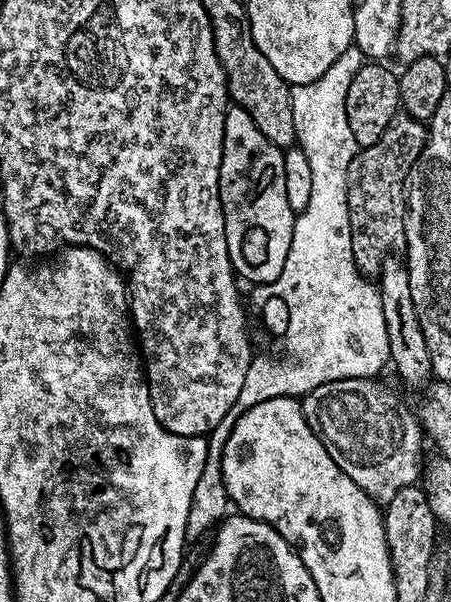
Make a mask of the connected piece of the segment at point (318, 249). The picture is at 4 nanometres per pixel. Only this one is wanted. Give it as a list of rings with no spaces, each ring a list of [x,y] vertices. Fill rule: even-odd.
[[[355,44],[346,48],[318,80],[305,86],[292,86],[292,107],[294,108],[294,128],[296,142],[302,152],[306,152],[306,160],[310,160],[310,172],[317,176],[314,188],[310,191],[310,204],[296,214],[294,232],[290,240],[290,252],[286,252],[286,264],[282,268],[282,276],[270,283],[270,290],[275,297],[286,300],[286,308],[290,312],[290,324],[282,335],[284,350],[296,362],[288,358],[253,357],[250,368],[246,368],[246,377],[242,380],[242,389],[238,391],[238,400],[222,416],[222,424],[218,424],[207,435],[208,455],[202,468],[202,476],[198,476],[198,484],[194,484],[194,496],[190,500],[190,516],[186,516],[185,539],[196,544],[201,541],[204,533],[211,531],[224,521],[230,510],[230,499],[226,492],[226,484],[222,476],[222,452],[226,440],[230,440],[230,432],[240,415],[245,414],[254,404],[262,404],[275,398],[303,399],[314,388],[327,382],[337,382],[347,378],[375,379],[376,374],[385,365],[389,365],[390,344],[386,336],[386,316],[382,316],[382,300],[375,281],[369,280],[360,273],[352,251],[350,236],[350,208],[348,207],[348,183],[324,182],[324,178],[336,178],[347,175],[350,164],[357,152],[354,132],[350,132],[350,120],[346,120],[346,92],[350,92],[350,80],[364,66],[364,53]]]

